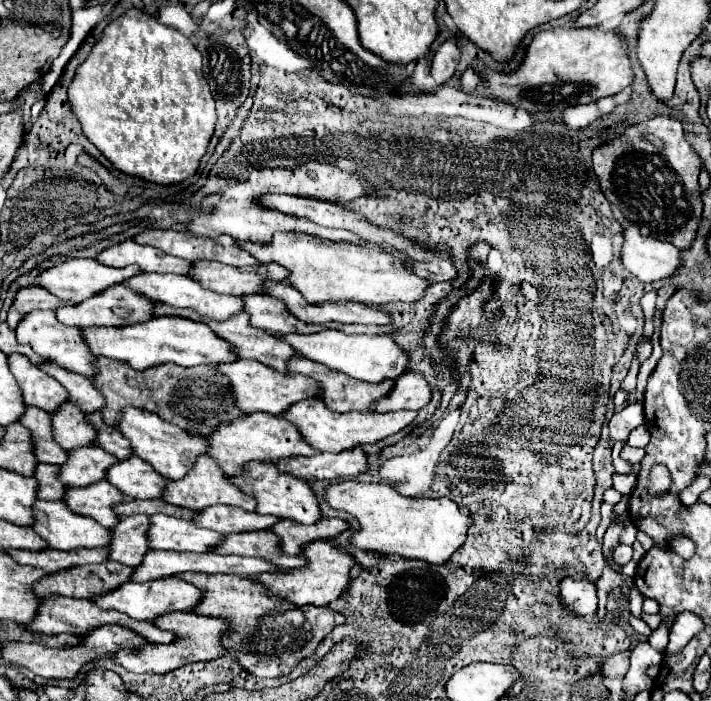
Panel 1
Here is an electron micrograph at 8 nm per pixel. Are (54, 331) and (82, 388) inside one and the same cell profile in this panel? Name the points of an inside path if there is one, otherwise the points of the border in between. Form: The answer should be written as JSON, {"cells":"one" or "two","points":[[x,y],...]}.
{"cells":"two","points":[[47,361],[58,364],[59,366],[61,366],[61,368],[66,368],[71,372],[76,372],[77,374],[86,376],[87,378],[91,379]]}

